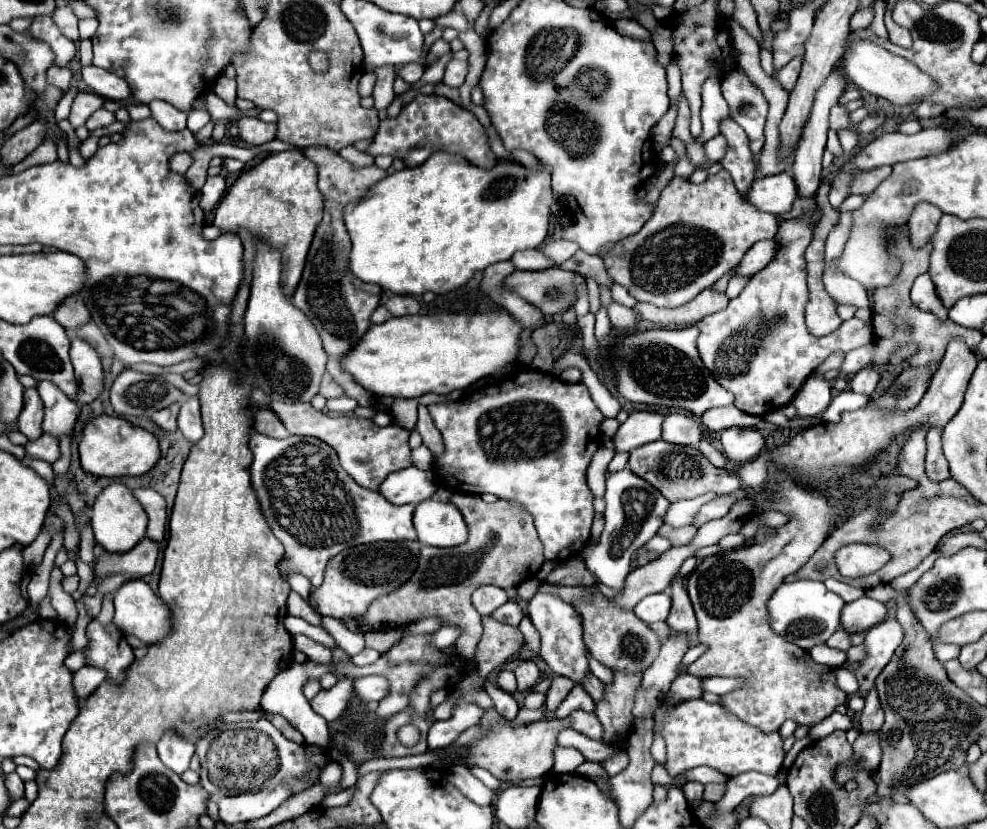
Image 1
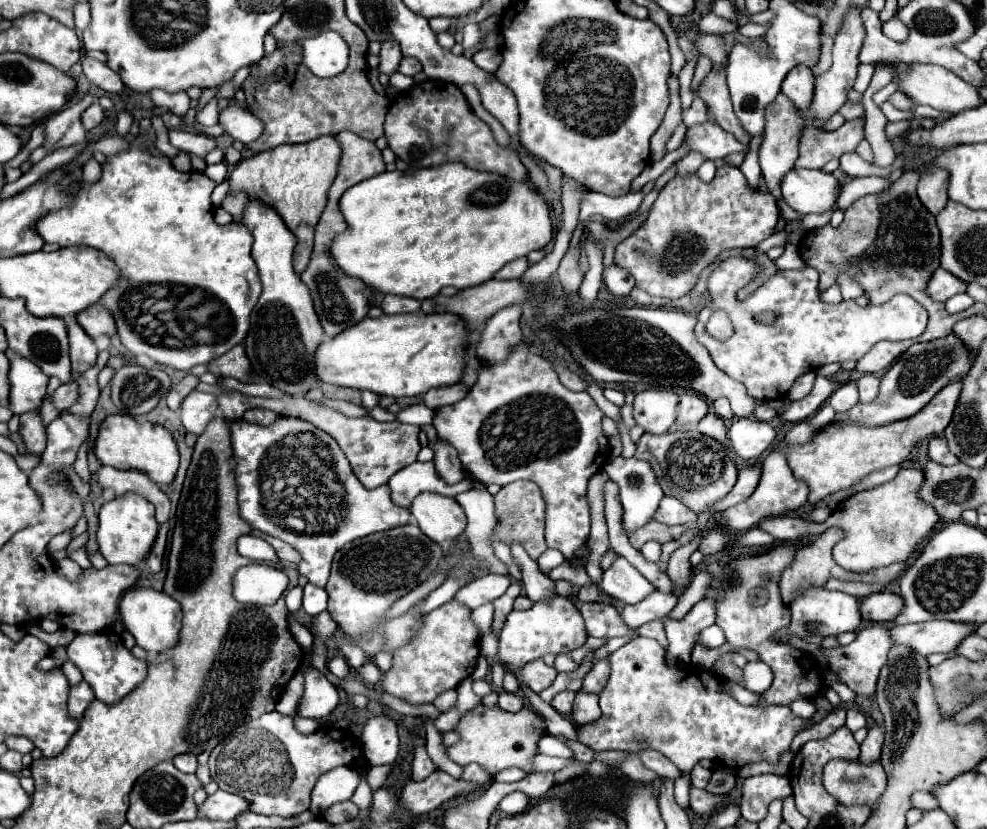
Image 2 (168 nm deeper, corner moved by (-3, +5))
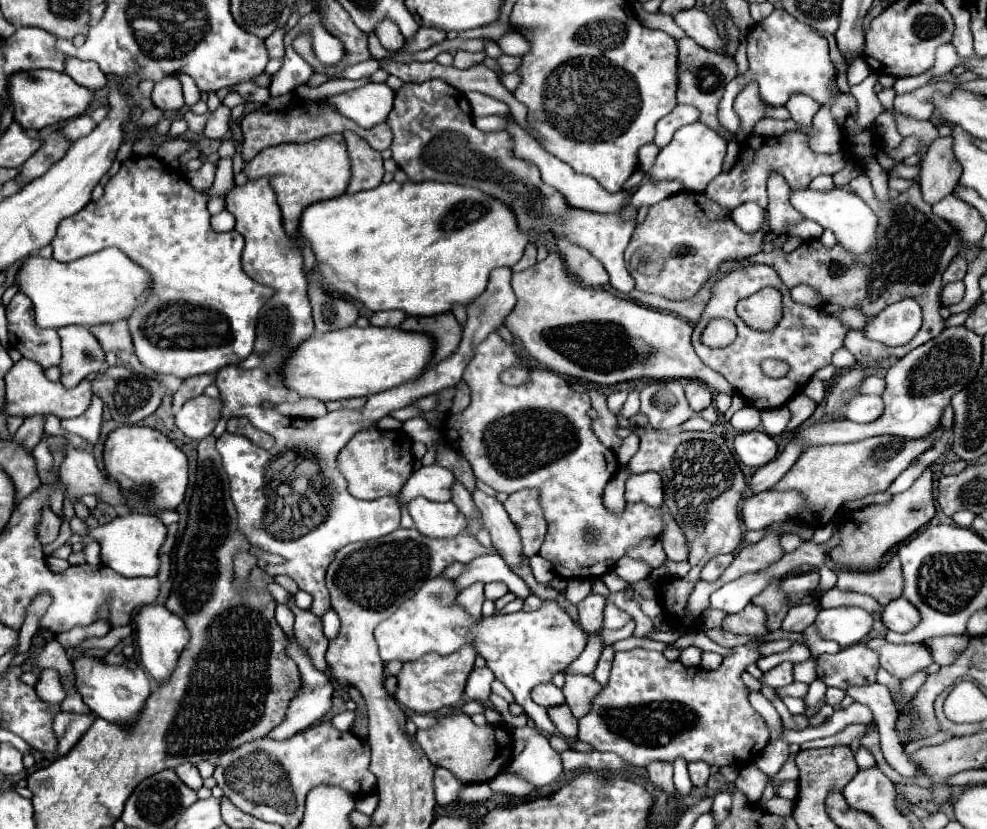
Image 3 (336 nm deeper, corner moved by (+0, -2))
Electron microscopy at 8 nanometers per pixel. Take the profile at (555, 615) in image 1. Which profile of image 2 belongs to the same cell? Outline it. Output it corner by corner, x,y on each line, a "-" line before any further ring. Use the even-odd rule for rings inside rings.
511,542
509,548
511,548
513,560
517,562
517,566
519,566
521,574
523,574
521,582
523,582
523,588
525,588
527,596
529,596
533,602
545,598
545,596
555,588
555,582
553,582
551,578
547,578
547,576
539,570
537,562
525,552
525,548
523,548
519,542

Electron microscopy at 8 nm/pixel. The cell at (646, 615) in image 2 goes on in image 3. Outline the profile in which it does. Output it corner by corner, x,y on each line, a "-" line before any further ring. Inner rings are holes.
606,603
606,609
604,609
604,629
622,629
630,621
632,621
632,617
628,613
618,611
618,607
614,607
612,603

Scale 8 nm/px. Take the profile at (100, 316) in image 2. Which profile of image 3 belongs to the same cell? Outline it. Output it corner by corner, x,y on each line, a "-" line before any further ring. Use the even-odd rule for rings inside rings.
118,321
118,323
104,323
104,325
94,325
90,327
92,335
98,339
98,343
102,343
104,351
132,351
132,341
130,341
130,333
128,333
128,325
126,321

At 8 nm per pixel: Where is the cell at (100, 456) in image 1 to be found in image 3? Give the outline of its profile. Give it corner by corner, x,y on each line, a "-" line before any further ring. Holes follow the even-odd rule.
118,427
104,443
106,473
116,479
126,499
136,507
154,501
156,509
176,509
188,485
188,459
186,455
160,431
150,427

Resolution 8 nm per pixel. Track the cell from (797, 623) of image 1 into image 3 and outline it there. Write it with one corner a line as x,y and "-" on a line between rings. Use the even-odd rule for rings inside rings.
860,607
820,609
814,627
822,639
830,639
840,647
848,647
862,641
870,633
872,615

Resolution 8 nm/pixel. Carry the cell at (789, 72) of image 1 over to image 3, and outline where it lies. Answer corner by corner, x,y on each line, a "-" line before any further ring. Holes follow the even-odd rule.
798,93
798,95
792,95
792,97
786,101
784,107
790,111
792,119
794,119
798,125
808,127
808,125
812,125
812,117
814,117
816,111
820,109
820,103
814,101
810,95

